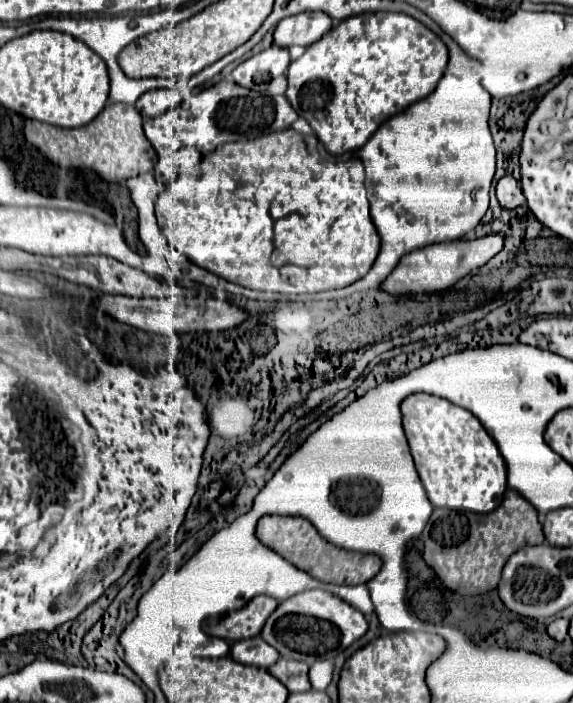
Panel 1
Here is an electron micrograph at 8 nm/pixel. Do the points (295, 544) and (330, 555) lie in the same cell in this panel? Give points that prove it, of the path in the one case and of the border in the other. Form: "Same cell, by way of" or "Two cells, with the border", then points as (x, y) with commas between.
Same cell, by way of (312, 554)

